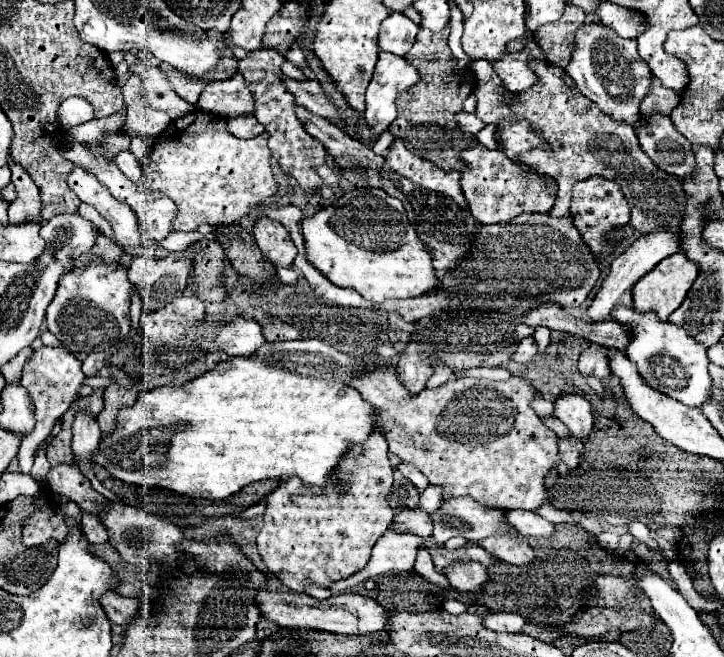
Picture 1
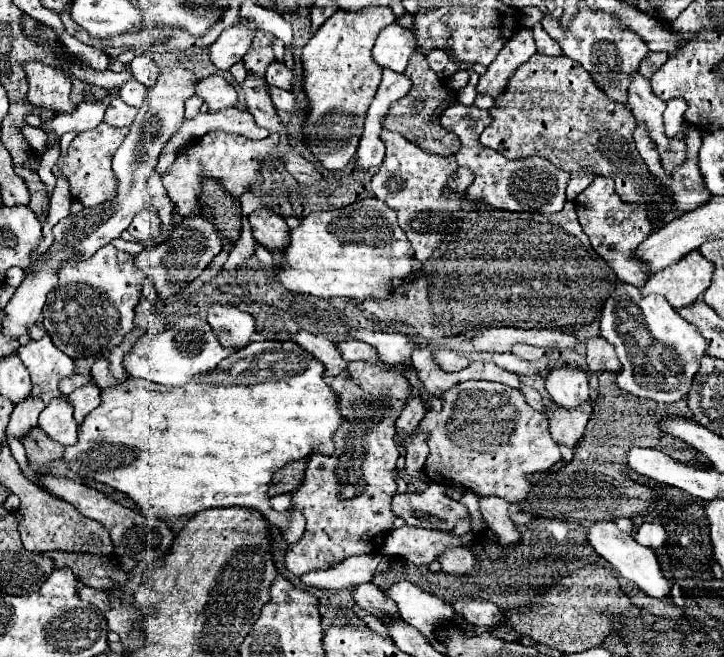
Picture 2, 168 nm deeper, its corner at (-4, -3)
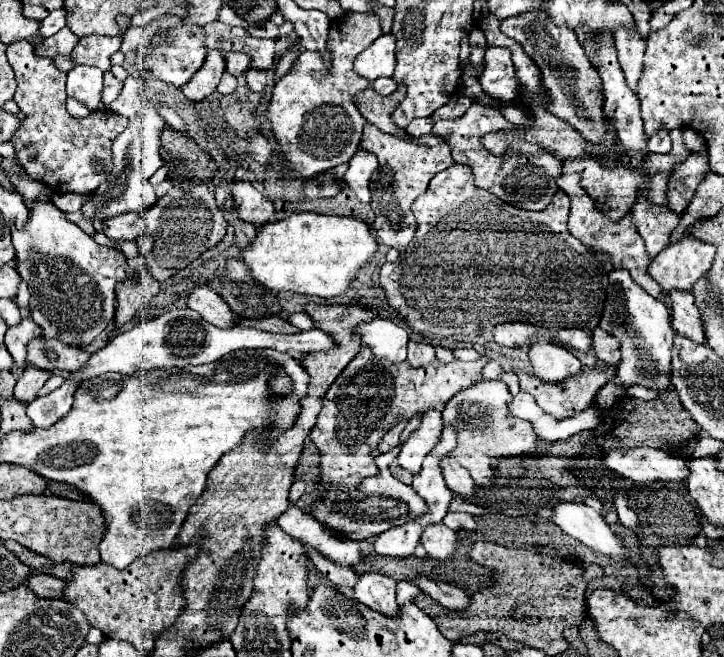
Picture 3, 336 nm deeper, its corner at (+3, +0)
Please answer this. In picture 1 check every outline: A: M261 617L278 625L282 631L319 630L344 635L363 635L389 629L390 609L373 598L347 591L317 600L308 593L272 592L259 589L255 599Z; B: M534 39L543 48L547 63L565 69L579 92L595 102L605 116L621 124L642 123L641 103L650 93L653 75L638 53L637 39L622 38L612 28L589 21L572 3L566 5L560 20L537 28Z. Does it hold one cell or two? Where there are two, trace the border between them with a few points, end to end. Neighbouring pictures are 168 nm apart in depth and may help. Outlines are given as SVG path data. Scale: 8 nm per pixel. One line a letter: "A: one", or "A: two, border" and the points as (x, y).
A: one
B: two, border (588, 20), (575, 33), (573, 49), (565, 69)

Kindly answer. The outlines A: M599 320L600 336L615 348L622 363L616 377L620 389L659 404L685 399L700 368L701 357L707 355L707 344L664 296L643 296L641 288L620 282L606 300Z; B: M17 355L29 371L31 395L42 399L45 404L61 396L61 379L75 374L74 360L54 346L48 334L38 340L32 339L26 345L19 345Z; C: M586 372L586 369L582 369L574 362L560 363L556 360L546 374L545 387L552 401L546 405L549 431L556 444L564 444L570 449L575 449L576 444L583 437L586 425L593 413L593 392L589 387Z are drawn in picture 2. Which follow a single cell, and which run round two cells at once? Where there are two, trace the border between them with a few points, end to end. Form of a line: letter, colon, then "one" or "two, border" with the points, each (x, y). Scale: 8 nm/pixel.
A: one
B: one
C: two, border (591, 399), (571, 409), (552, 402)

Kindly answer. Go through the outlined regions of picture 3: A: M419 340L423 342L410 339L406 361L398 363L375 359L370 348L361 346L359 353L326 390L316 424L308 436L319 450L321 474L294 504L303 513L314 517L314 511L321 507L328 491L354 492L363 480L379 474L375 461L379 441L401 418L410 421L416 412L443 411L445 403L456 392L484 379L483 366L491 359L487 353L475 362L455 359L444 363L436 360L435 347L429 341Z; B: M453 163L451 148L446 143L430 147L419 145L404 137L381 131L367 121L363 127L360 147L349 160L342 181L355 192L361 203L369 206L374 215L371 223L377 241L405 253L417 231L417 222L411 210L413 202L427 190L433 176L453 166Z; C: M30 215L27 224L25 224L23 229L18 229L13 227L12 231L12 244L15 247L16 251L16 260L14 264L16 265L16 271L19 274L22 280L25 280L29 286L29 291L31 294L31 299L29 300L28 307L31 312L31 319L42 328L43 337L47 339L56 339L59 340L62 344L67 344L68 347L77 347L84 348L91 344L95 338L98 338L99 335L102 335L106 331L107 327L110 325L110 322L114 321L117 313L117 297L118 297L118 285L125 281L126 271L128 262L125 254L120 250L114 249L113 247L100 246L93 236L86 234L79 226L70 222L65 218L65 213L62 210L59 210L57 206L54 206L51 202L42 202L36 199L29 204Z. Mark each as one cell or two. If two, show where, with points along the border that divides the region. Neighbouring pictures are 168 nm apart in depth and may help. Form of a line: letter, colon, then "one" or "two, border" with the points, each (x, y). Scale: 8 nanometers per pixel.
A: two, border (435, 360), (418, 367), (413, 367), (405, 361)
B: two, border (360, 147), (371, 151), (377, 161), (377, 166), (372, 171), (368, 183), (369, 205)
C: one

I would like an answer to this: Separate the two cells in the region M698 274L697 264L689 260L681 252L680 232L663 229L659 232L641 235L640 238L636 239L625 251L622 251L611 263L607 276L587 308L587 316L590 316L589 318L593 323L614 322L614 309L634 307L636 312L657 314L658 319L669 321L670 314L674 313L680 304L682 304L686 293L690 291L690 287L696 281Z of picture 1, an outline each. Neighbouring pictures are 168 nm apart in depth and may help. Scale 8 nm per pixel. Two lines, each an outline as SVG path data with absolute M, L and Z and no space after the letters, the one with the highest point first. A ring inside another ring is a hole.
M663 229L659 232L641 235L640 238L636 239L611 263L607 276L592 298L592 302L587 308L587 316L590 316L591 322L614 322L614 309L619 307L633 308L632 292L634 285L637 285L642 277L649 273L652 268L655 268L661 260L679 251L681 251L681 235L678 231Z
M681 251L666 257L649 273L645 274L637 285L634 285L632 292L634 310L639 313L657 314L658 319L669 321L670 314L674 313L682 304L698 274L697 264L689 260Z

